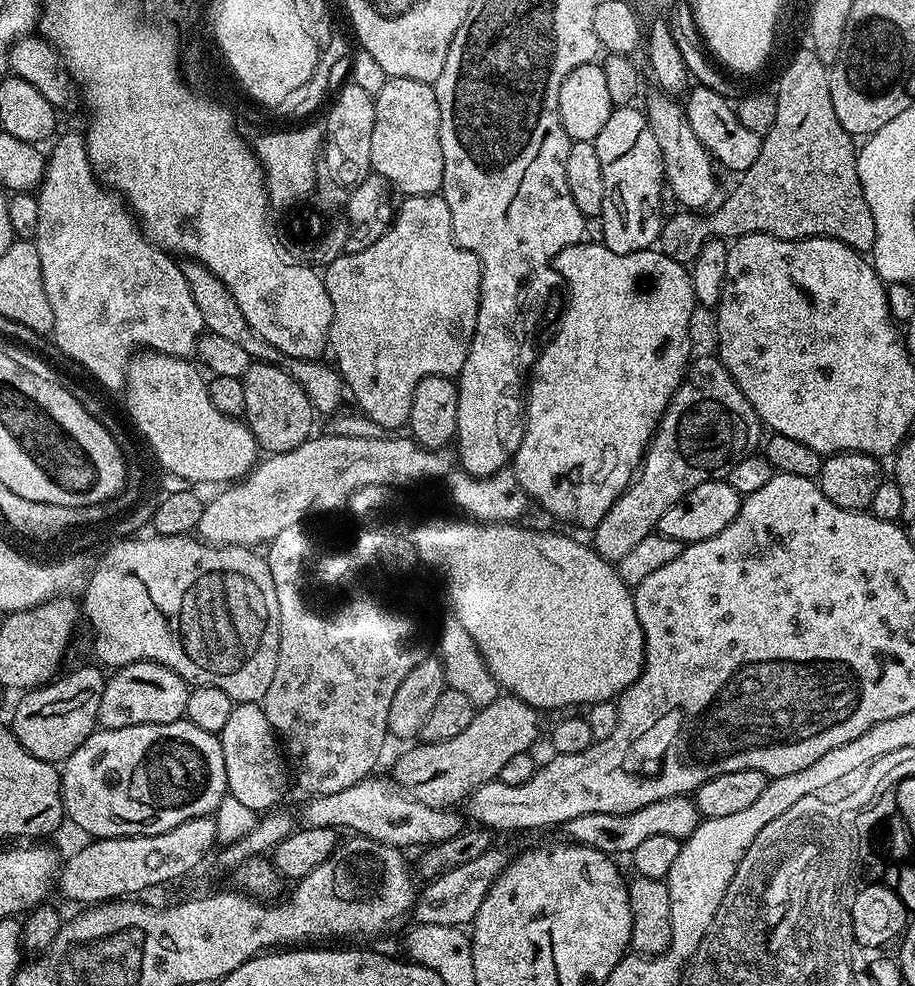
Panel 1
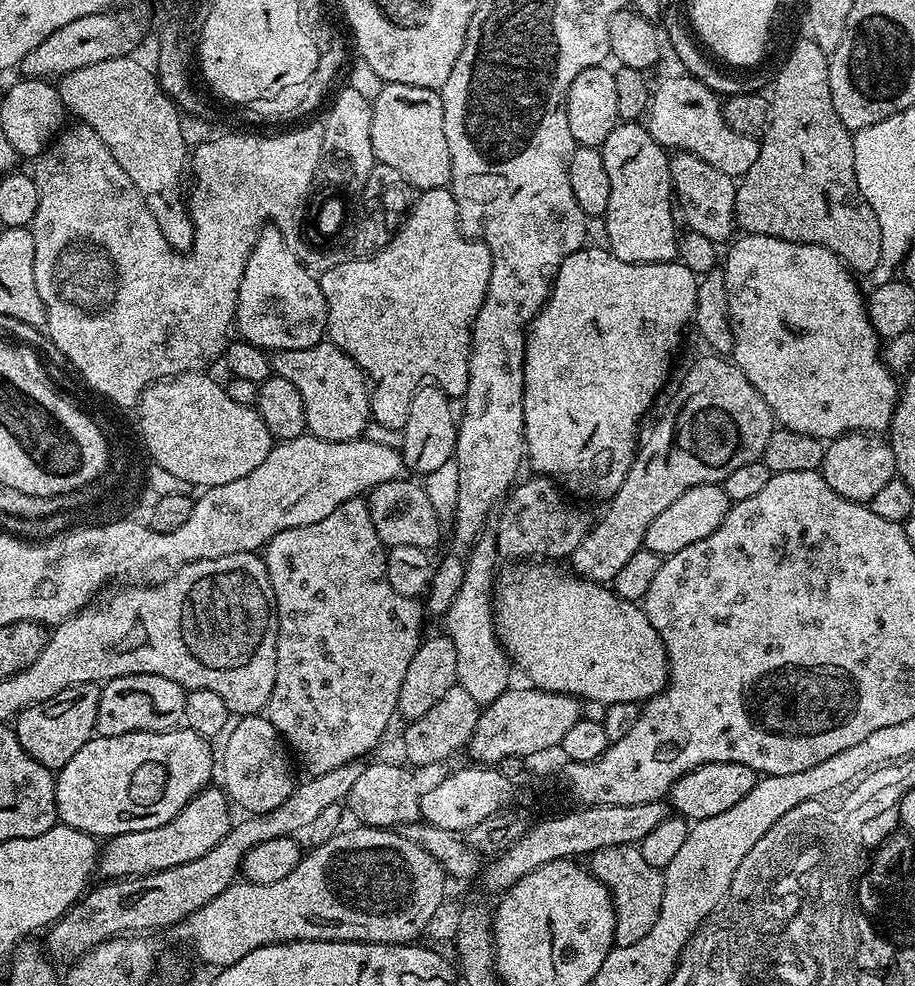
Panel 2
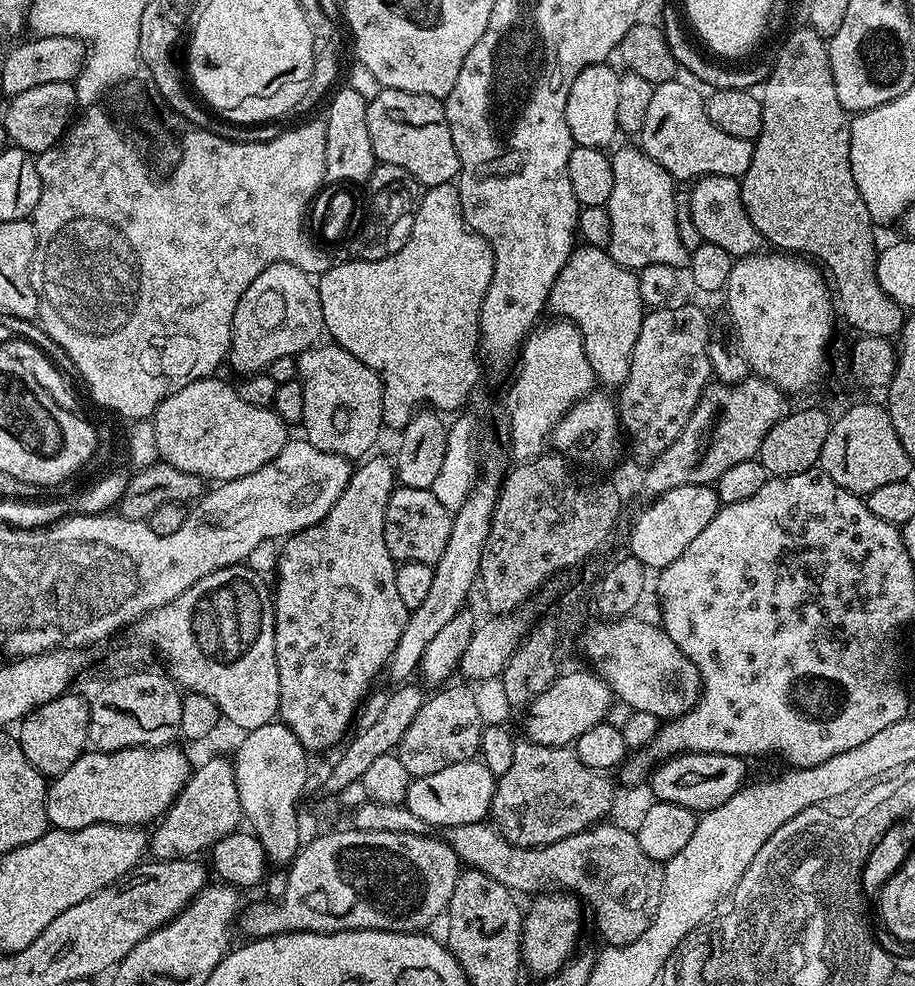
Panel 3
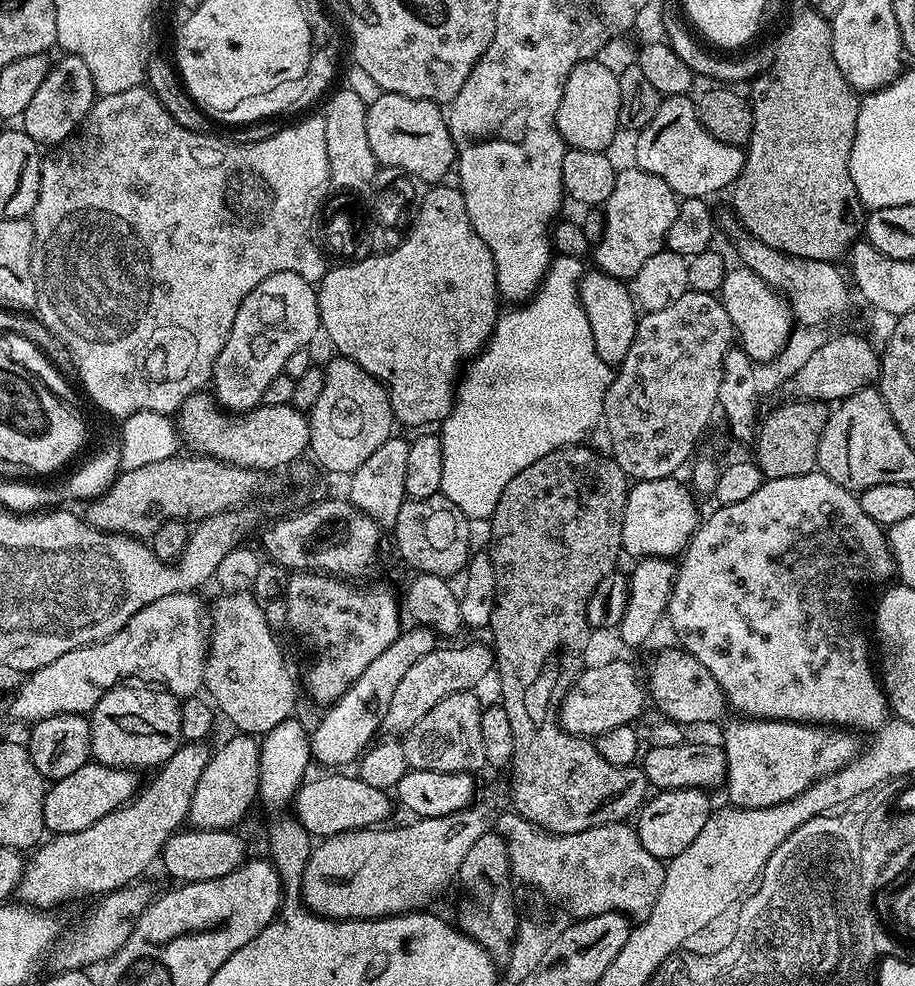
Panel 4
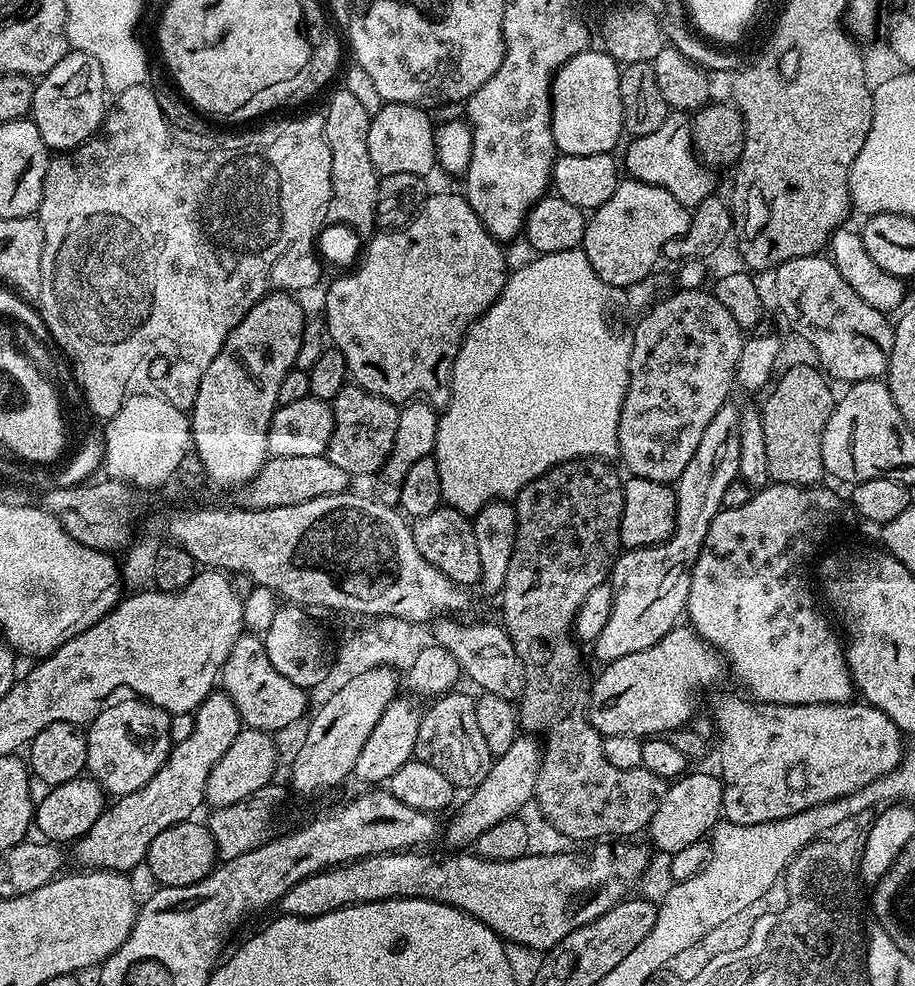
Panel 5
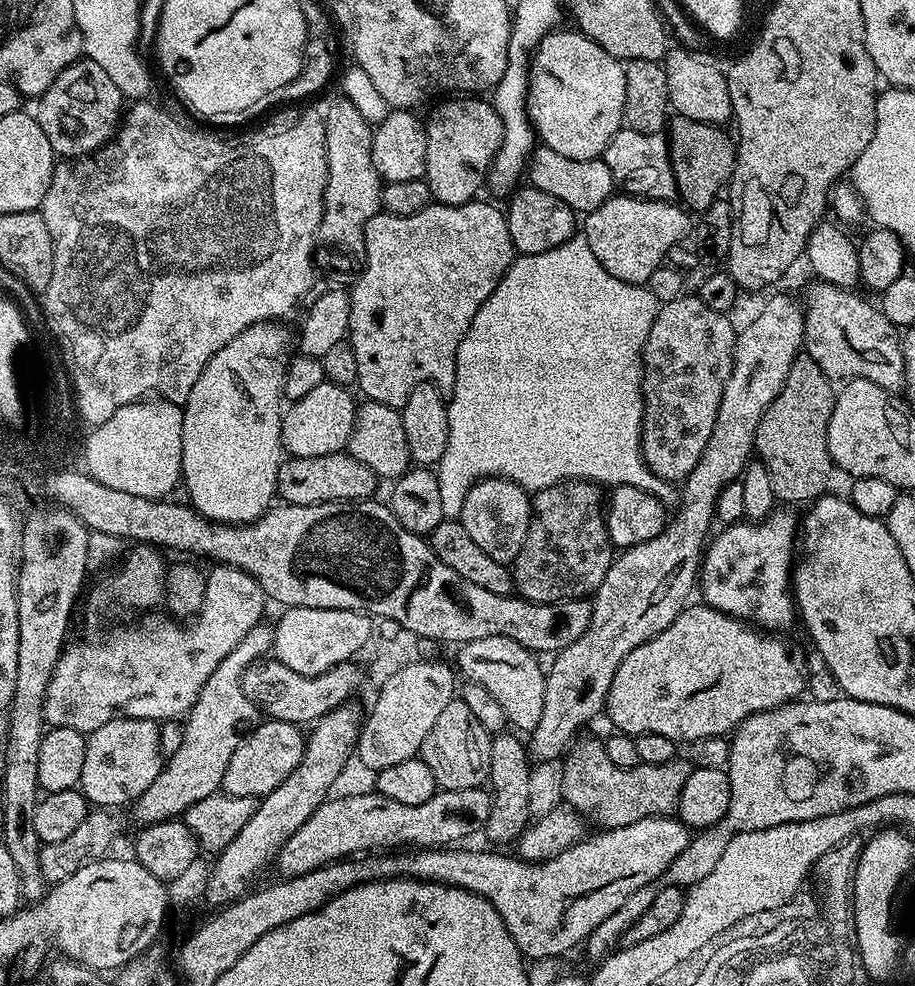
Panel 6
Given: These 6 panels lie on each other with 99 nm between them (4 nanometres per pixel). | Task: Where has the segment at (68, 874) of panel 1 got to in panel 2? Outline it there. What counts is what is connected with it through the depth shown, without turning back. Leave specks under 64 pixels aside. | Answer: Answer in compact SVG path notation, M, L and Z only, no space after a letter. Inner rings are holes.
M223 787L203 788L198 795L190 798L190 802L186 802L182 810L178 810L174 818L170 818L170 822L166 822L166 826L154 826L154 830L138 830L130 834L111 837L105 843L108 845L105 848L103 845L98 852L99 874L101 872L108 880L123 880L129 876L153 876L156 872L182 866L182 862L194 862L194 858L202 858L202 854L214 850L214 846L218 846L218 842L222 842L222 838L226 838L226 834L232 828L234 815L232 816L228 806L230 807L230 800Z

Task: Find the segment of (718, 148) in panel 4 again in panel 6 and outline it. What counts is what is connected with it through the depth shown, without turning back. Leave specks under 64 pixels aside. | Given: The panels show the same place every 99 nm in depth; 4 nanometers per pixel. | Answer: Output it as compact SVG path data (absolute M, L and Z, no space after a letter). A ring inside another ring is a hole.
M627 126L621 127L609 142L602 159L606 166L610 166L612 183L621 193L642 196L645 200L677 199L676 179L668 157L668 142L661 133L642 134Z

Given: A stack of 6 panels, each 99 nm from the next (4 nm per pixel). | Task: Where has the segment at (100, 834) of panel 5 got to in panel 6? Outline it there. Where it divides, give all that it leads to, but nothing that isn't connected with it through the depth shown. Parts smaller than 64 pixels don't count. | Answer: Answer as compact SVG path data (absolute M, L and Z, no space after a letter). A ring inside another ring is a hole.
M256 624L254 630L250 630L250 634L246 634L246 638L242 638L242 642L238 642L226 658L222 658L218 670L206 678L206 686L202 686L200 697L183 721L182 746L178 746L178 750L163 761L158 778L154 778L154 782L150 782L148 789L136 799L134 811L137 825L157 824L183 817L185 810L194 806L194 802L202 802L202 798L210 798L221 791L230 757L234 755L234 750L238 750L241 739L258 723L256 704L246 698L242 690L242 674L249 665L273 651L273 629L266 624Z

